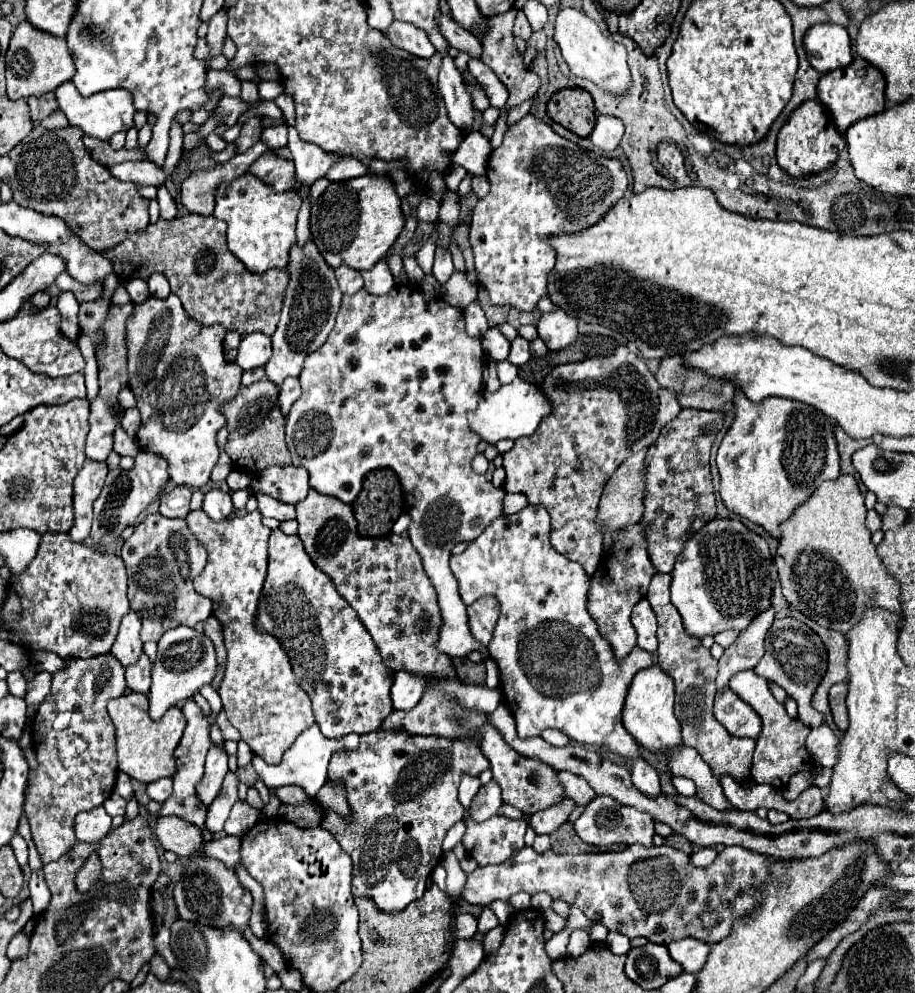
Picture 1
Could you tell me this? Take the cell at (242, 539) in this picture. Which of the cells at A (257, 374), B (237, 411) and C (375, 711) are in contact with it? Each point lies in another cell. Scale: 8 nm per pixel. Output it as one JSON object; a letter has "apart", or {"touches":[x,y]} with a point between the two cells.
{"A":"apart","B":"apart","C":{"touches":[276,636]}}

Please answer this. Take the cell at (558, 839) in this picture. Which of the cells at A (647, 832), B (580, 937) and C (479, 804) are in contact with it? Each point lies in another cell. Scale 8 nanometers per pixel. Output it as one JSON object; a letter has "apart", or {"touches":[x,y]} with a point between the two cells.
{"A":{"touches":[579,836]},"B":"apart","C":"apart"}

